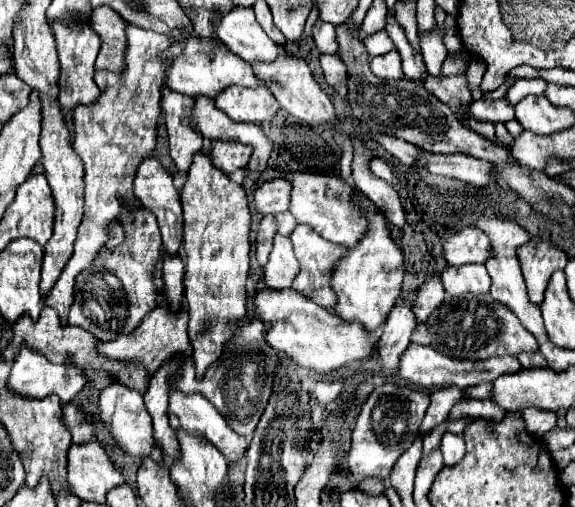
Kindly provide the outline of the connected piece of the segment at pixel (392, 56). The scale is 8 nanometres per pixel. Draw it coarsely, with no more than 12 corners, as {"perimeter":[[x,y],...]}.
{"perimeter":[[397,51],[371,59],[371,71],[381,79],[403,79]]}

